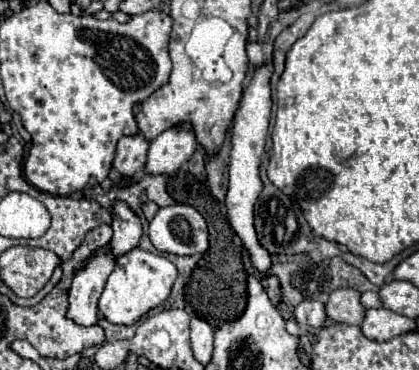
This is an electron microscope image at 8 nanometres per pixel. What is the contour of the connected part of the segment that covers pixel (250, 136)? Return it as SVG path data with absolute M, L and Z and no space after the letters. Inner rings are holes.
M262 66L258 68L250 84L240 100L238 112L234 116L234 126L232 126L232 150L230 150L230 184L228 184L228 194L226 194L226 212L228 212L228 222L236 236L242 240L244 250L250 254L252 266L260 272L260 282L262 288L268 292L270 302L278 306L282 302L282 288L278 278L270 274L272 266L272 256L270 252L258 242L256 230L254 230L254 204L258 200L258 194L262 192L262 180L258 176L260 172L260 160L264 154L264 142L268 136L268 122L270 122L270 108L272 108L272 98L270 98L270 74L272 66Z

